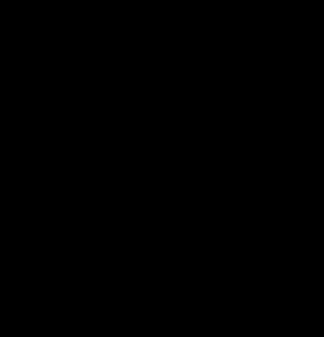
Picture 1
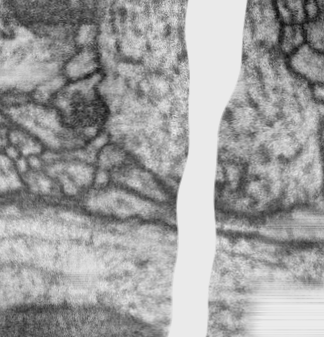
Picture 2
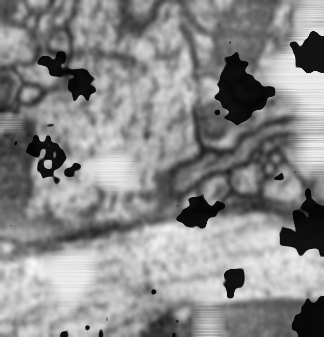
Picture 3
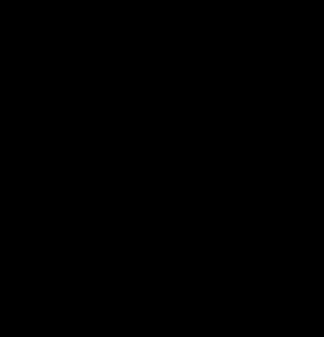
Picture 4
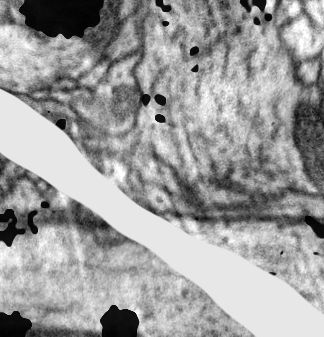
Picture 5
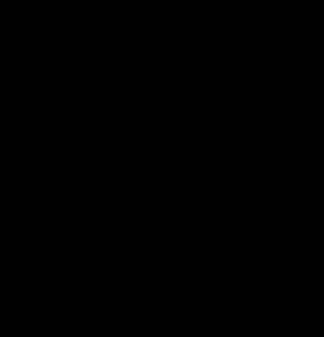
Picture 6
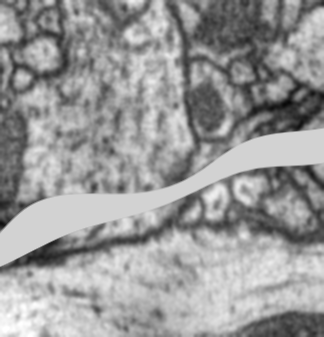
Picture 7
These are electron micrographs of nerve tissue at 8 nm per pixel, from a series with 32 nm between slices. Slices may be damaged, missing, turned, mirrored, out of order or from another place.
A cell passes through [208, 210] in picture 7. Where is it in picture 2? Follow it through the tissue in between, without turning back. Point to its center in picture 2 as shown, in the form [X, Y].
[74, 176]

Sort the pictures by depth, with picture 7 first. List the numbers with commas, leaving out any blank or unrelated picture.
7, 3, 5, 2

